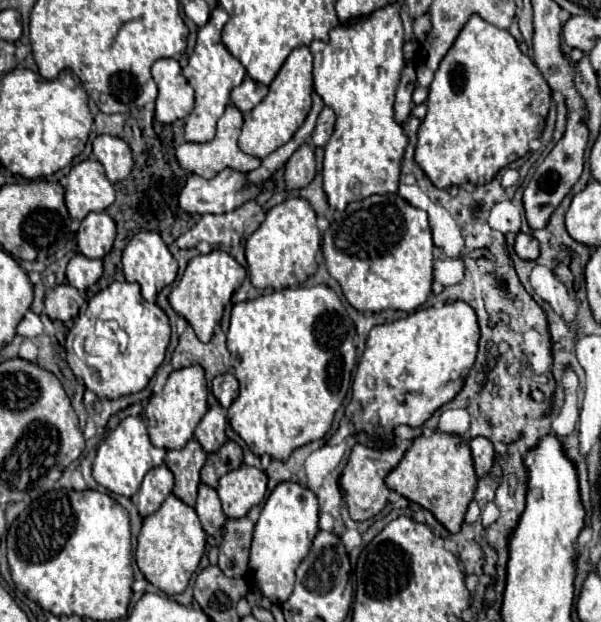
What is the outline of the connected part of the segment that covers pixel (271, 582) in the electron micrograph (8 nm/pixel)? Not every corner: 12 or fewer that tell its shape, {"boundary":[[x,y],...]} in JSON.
{"boundary":[[278,484],[254,528],[254,590],[276,606],[318,534],[316,494]]}

